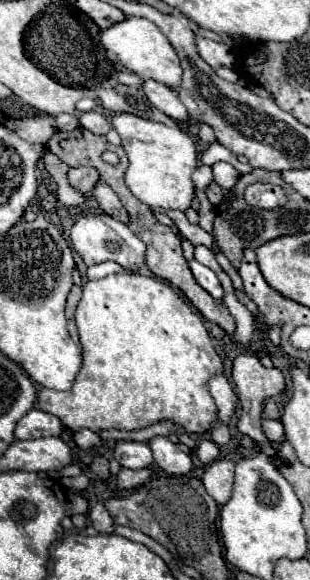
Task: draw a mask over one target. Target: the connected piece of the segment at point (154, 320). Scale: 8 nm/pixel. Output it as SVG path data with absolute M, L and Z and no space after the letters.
M113 273L113 275L107 275L107 277L97 279L97 281L87 281L83 285L83 297L81 297L81 301L77 305L77 311L75 311L75 323L77 323L79 339L81 339L81 347L83 347L83 367L81 367L79 375L75 377L75 383L69 391L41 389L39 399L37 399L37 409L59 417L61 423L65 427L69 427L71 431L77 431L81 427L91 429L95 433L101 431L101 429L111 429L111 427L125 429L125 431L135 431L135 429L151 427L159 421L171 421L171 423L183 427L187 433L201 433L203 435L203 433L213 429L213 423L217 421L217 407L215 407L213 397L209 395L207 381L209 381L211 375L223 371L223 363L221 363L221 357L215 351L215 345L213 345L213 339L211 339L209 331L205 329L205 325L201 321L201 315L189 303L185 303L185 299L181 299L179 293L175 289L171 289L169 283L159 281L155 277L145 277L145 275L139 275L139 273Z

